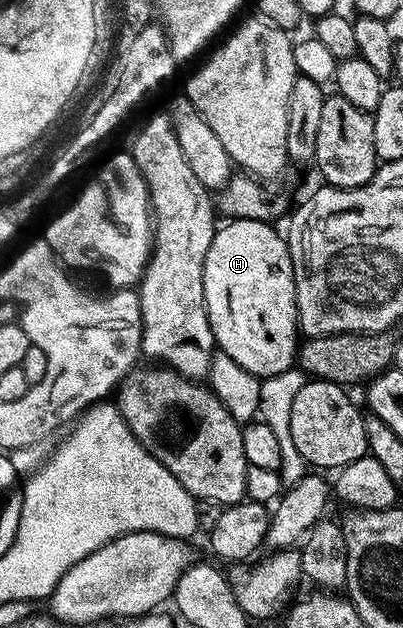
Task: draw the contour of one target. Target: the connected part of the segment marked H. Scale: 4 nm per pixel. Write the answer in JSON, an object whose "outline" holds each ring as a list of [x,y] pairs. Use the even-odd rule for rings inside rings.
{"outline":[[[231,219],[219,227],[204,262],[204,302],[215,345],[259,378],[295,367],[300,347],[294,267],[283,233],[264,220]]]}

